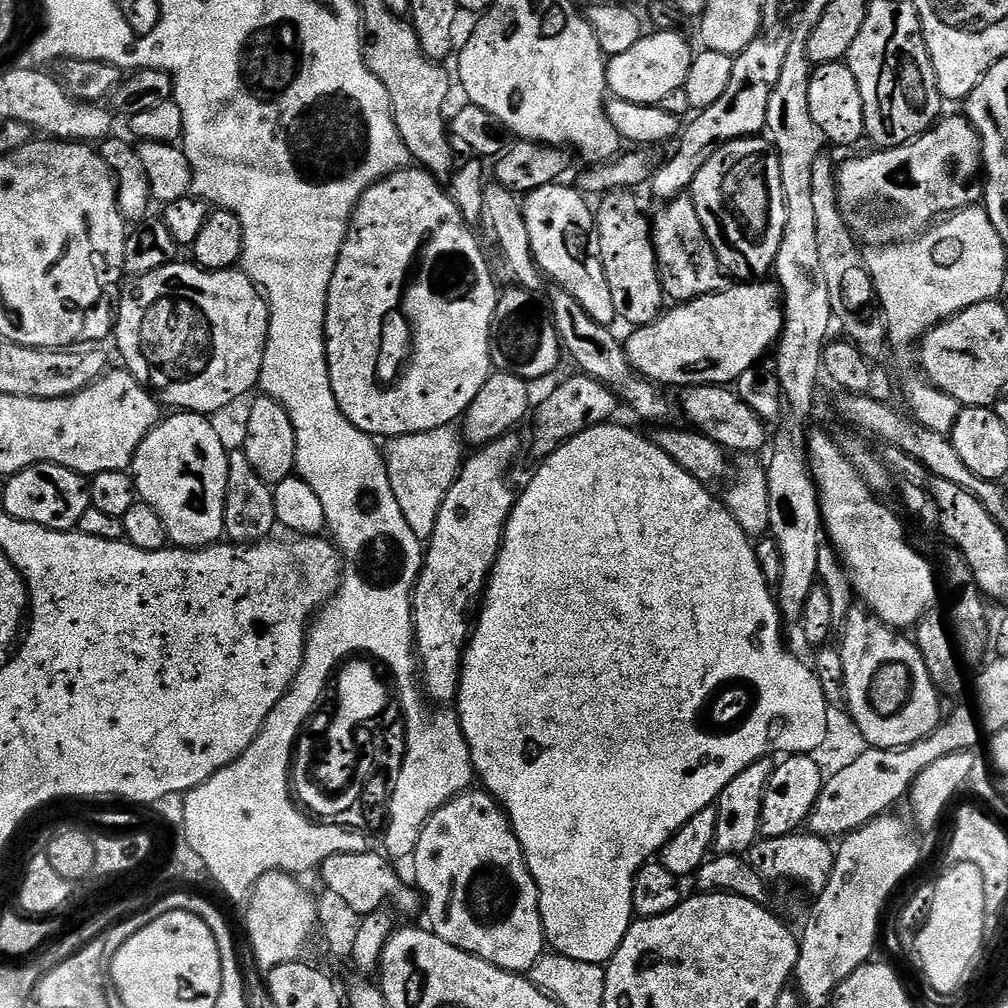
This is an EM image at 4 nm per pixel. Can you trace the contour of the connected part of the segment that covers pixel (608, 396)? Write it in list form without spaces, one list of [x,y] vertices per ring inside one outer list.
[[[575,374],[569,380],[564,380],[544,401],[540,409],[531,417],[532,420],[532,448],[540,458],[557,452],[570,438],[593,428],[595,424],[611,421],[616,412],[618,397],[611,388],[598,383],[594,378],[583,374]]]

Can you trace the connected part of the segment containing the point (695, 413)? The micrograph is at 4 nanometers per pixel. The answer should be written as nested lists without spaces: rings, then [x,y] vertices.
[[[693,384],[691,388],[683,389],[679,396],[679,411],[681,408],[685,418],[689,420],[685,421],[695,431],[721,444],[729,453],[756,454],[752,452],[762,451],[764,443],[765,448],[769,443],[769,425],[757,412],[750,410],[750,406],[746,406],[746,402],[731,387],[722,384]]]

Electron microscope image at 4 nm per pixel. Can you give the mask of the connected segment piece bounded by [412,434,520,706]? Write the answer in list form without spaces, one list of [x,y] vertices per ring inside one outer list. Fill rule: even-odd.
[[[516,434],[500,436],[473,452],[476,453],[463,461],[438,510],[434,532],[426,541],[424,565],[412,591],[415,653],[422,677],[422,692],[436,706],[448,706],[455,701],[456,691],[460,688],[464,649],[472,635],[474,617],[482,603],[492,563],[500,553],[504,525],[518,499],[517,493],[512,493],[508,485],[508,471],[520,456],[520,440]]]

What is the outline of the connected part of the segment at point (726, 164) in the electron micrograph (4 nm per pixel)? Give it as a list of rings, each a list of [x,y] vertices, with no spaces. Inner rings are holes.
[[[749,138],[746,140],[732,140],[729,144],[723,144],[710,158],[710,162],[706,162],[706,166],[702,166],[702,170],[698,170],[690,189],[690,195],[694,202],[694,210],[698,210],[698,222],[702,222],[702,230],[706,234],[706,238],[718,258],[720,267],[724,269],[725,273],[740,282],[763,281],[767,277],[764,275],[767,272],[769,275],[776,267],[778,246],[782,246],[782,234],[786,234],[786,198],[782,194],[782,166],[776,149],[772,147],[771,139]]]

